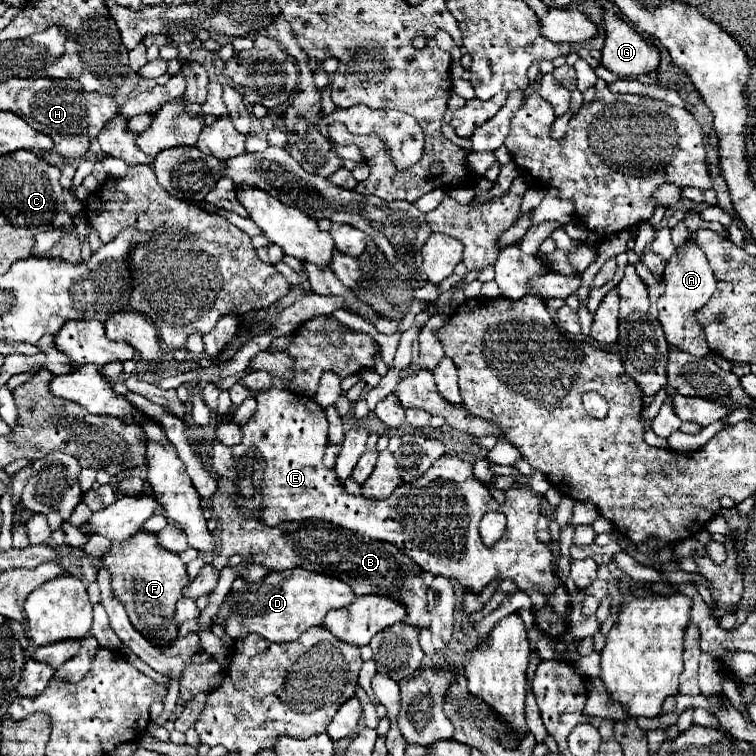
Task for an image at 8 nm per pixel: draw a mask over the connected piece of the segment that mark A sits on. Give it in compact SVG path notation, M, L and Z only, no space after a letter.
M691 233L687 237L687 241L683 245L677 247L675 255L669 259L667 269L663 273L663 281L665 281L665 293L659 297L659 321L663 323L665 335L669 335L669 345L679 347L695 357L705 357L709 353L707 343L705 343L705 335L701 331L701 327L695 321L695 311L701 309L709 297L715 291L715 275L713 269L709 267L709 261L705 259L705 253L701 251L701 247L691 239Z

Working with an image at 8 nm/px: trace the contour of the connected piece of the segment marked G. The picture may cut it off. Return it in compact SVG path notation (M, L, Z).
M615 13L603 15L605 43L601 65L619 77L637 77L651 73L659 65L659 49L643 39L629 23L619 19Z

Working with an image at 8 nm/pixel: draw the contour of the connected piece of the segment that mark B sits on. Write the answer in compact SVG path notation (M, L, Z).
M219 475L217 477L217 493L213 497L213 511L219 523L219 551L211 565L215 569L223 569L231 555L241 555L245 563L259 563L271 571L283 571L291 567L303 567L309 571L321 571L333 577L343 579L353 587L357 595L363 593L381 593L389 595L407 605L409 615L405 623L427 627L427 585L421 579L421 567L405 557L397 547L383 541L367 539L363 541L353 531L345 529L299 529L299 523L281 523L281 527L265 527L257 513L261 509L261 497L255 495L249 501L237 499L233 493L233 483Z

